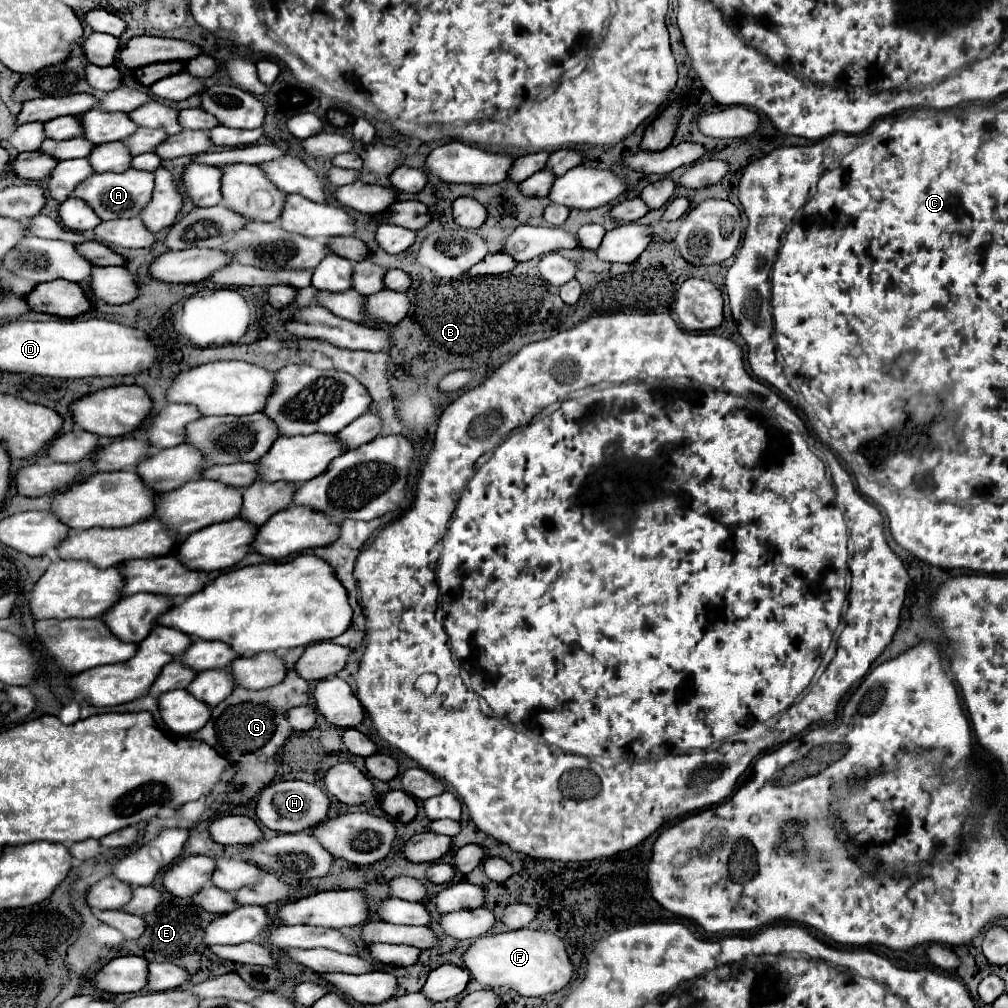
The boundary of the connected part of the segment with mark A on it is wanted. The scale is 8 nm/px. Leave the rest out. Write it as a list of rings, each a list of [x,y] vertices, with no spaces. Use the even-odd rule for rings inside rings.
[[[126,170],[122,174],[92,174],[76,190],[70,194],[74,198],[82,198],[102,220],[116,220],[116,218],[134,218],[140,210],[150,202],[154,190],[154,174],[142,170]]]

